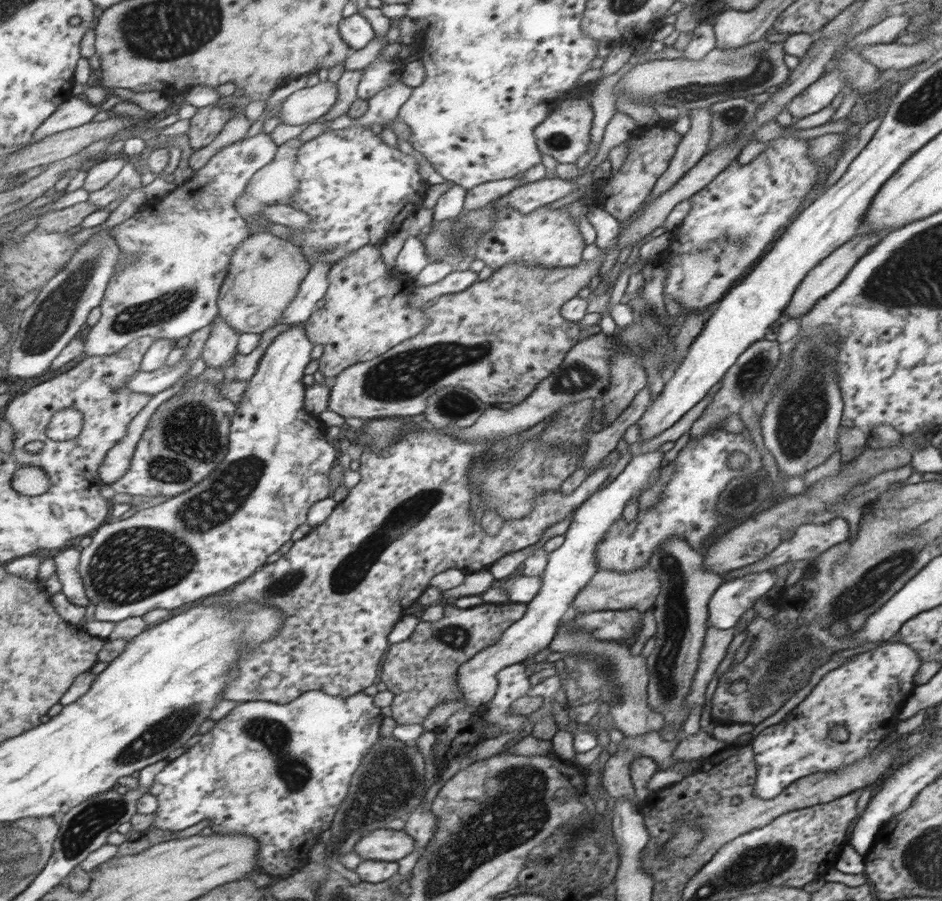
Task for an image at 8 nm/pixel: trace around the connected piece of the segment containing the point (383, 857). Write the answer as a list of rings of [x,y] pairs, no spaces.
[[[377,829],[357,840],[352,849],[357,850],[361,861],[393,862],[411,853],[414,842],[404,829]]]

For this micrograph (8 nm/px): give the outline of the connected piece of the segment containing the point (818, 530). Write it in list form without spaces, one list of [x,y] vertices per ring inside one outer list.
[[[835,518],[826,524],[799,526],[793,536],[782,540],[769,554],[753,564],[729,571],[729,581],[749,573],[766,571],[770,566],[806,560],[815,560],[824,550],[833,551],[849,536],[849,526],[843,518]]]

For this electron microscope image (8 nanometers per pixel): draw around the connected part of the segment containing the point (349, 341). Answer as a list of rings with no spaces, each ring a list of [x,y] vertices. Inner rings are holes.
[[[365,245],[332,266],[325,305],[305,324],[309,338],[325,345],[318,370],[335,378],[348,366],[369,361],[421,332],[429,322],[422,308],[407,308],[407,288],[397,290],[399,276],[387,272],[375,245]]]

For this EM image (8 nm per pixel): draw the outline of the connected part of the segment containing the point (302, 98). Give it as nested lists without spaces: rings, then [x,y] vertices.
[[[327,80],[317,86],[305,87],[285,98],[280,109],[283,125],[301,126],[325,118],[339,98],[338,81]]]

